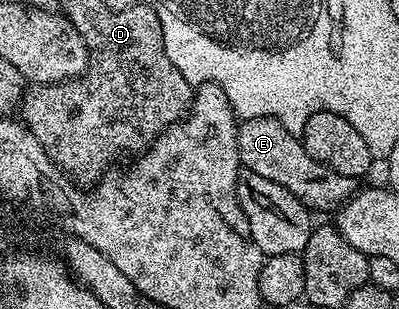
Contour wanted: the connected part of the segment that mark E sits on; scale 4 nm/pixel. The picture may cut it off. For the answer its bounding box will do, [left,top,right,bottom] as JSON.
[236,117,356,211]

